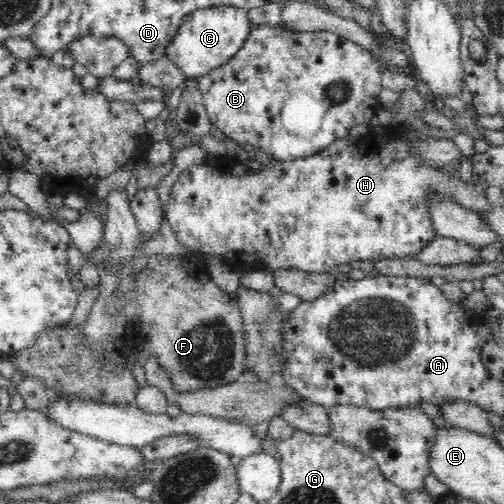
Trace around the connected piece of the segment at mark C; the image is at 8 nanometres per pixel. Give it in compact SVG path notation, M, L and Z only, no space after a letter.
M231 6L194 10L184 16L179 25L176 36L166 47L165 55L188 78L204 76L228 62L244 46L253 29L248 12Z

